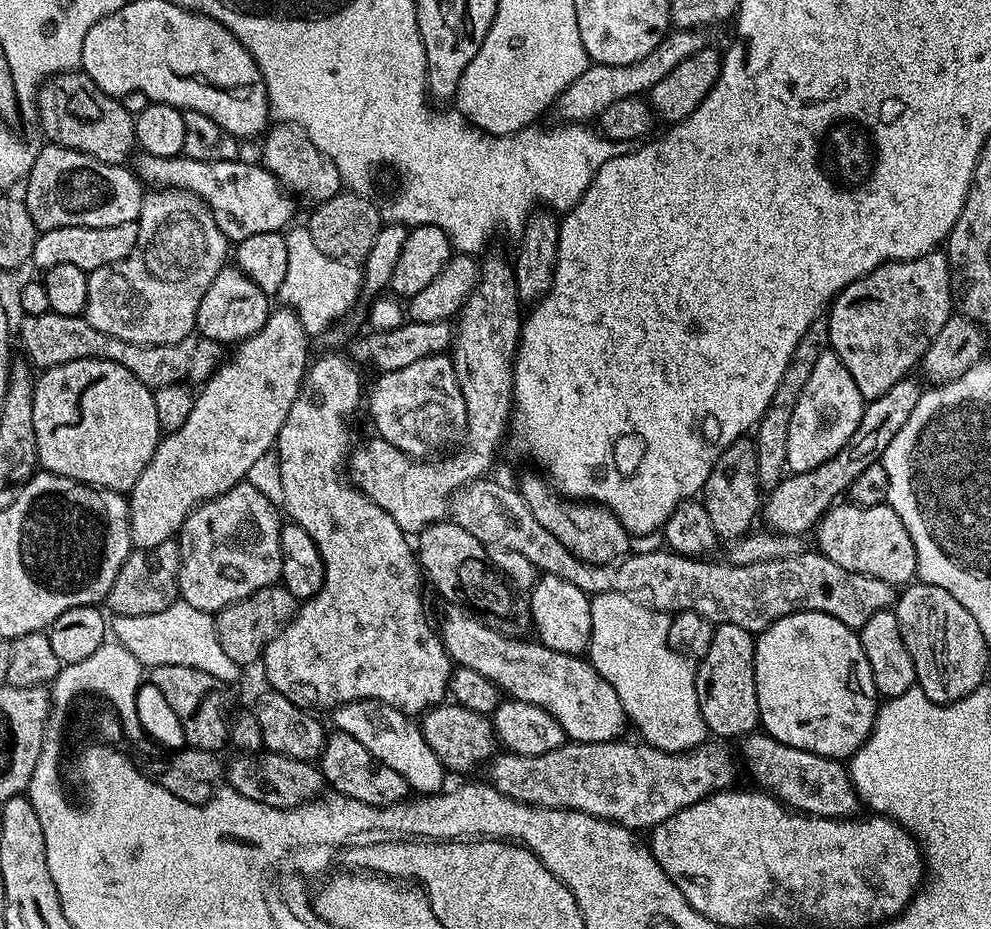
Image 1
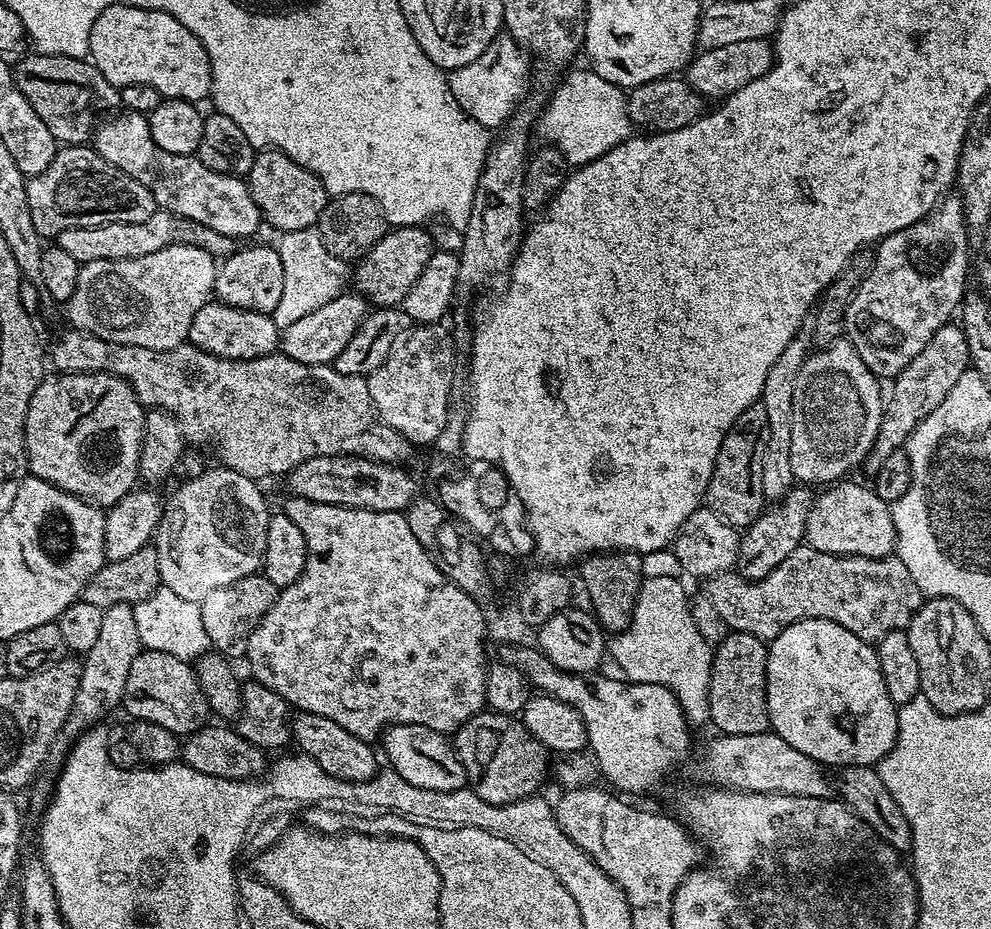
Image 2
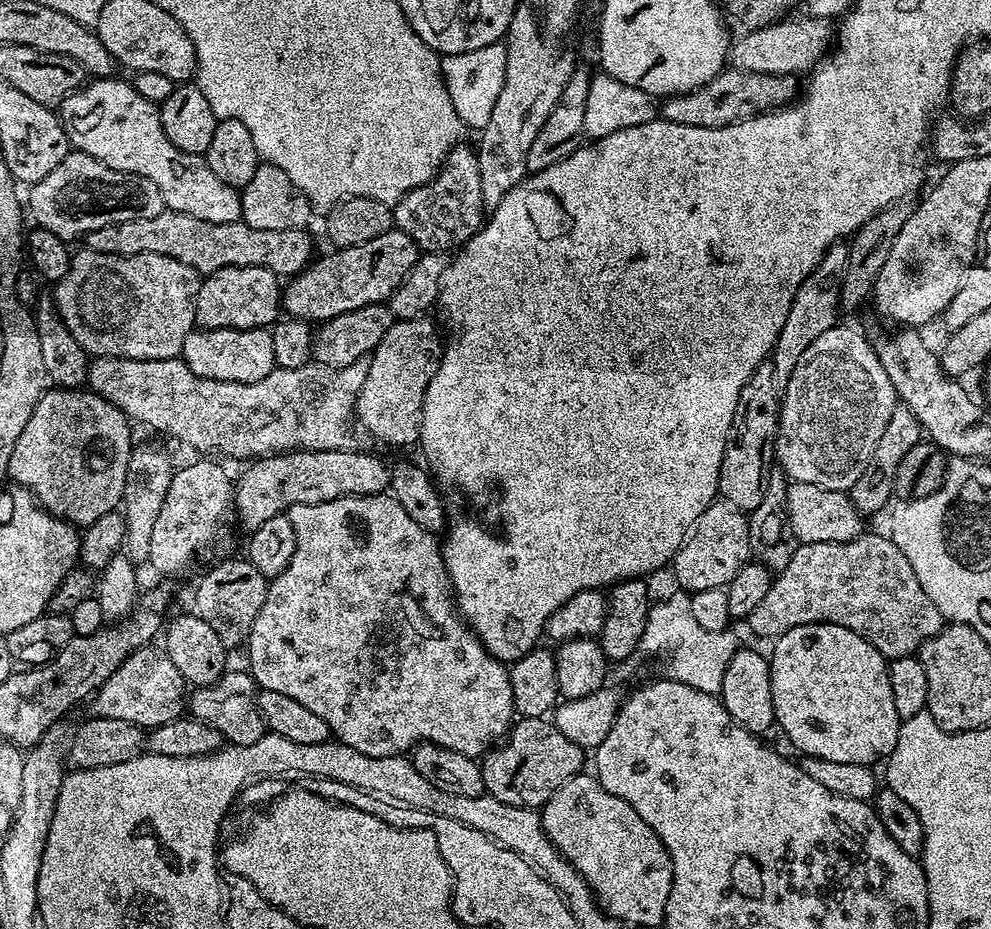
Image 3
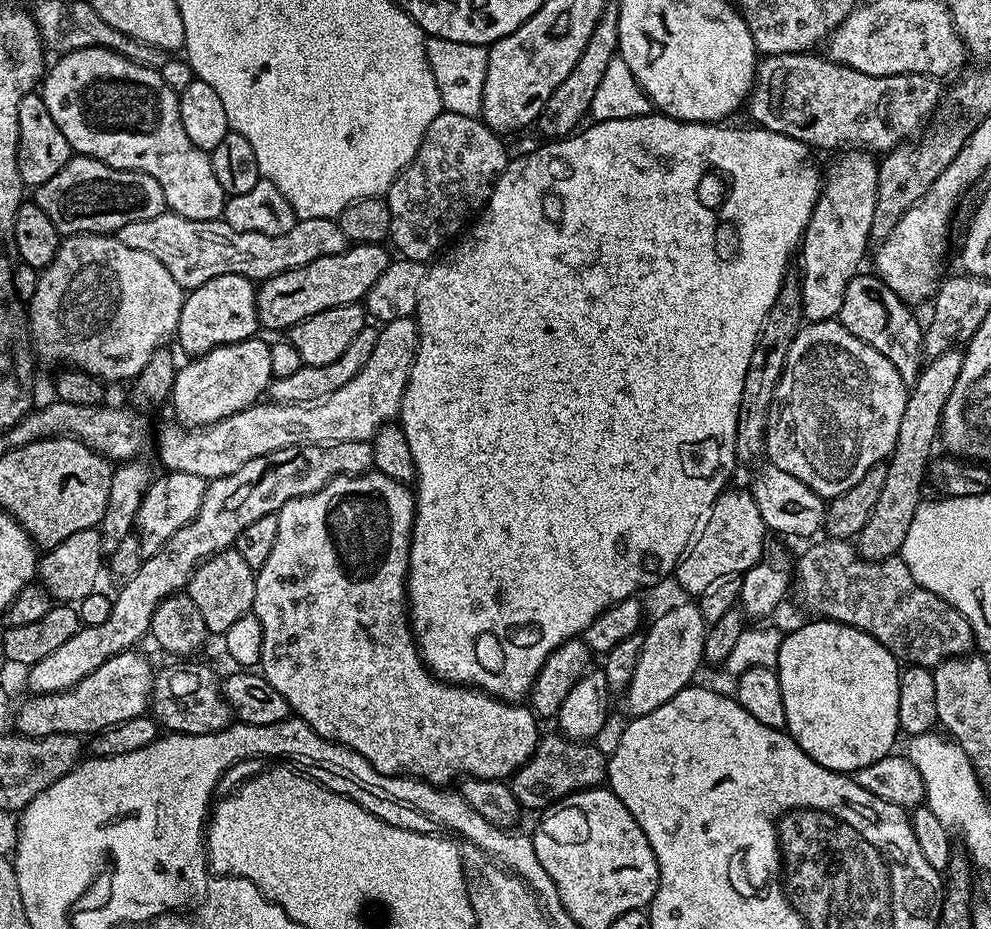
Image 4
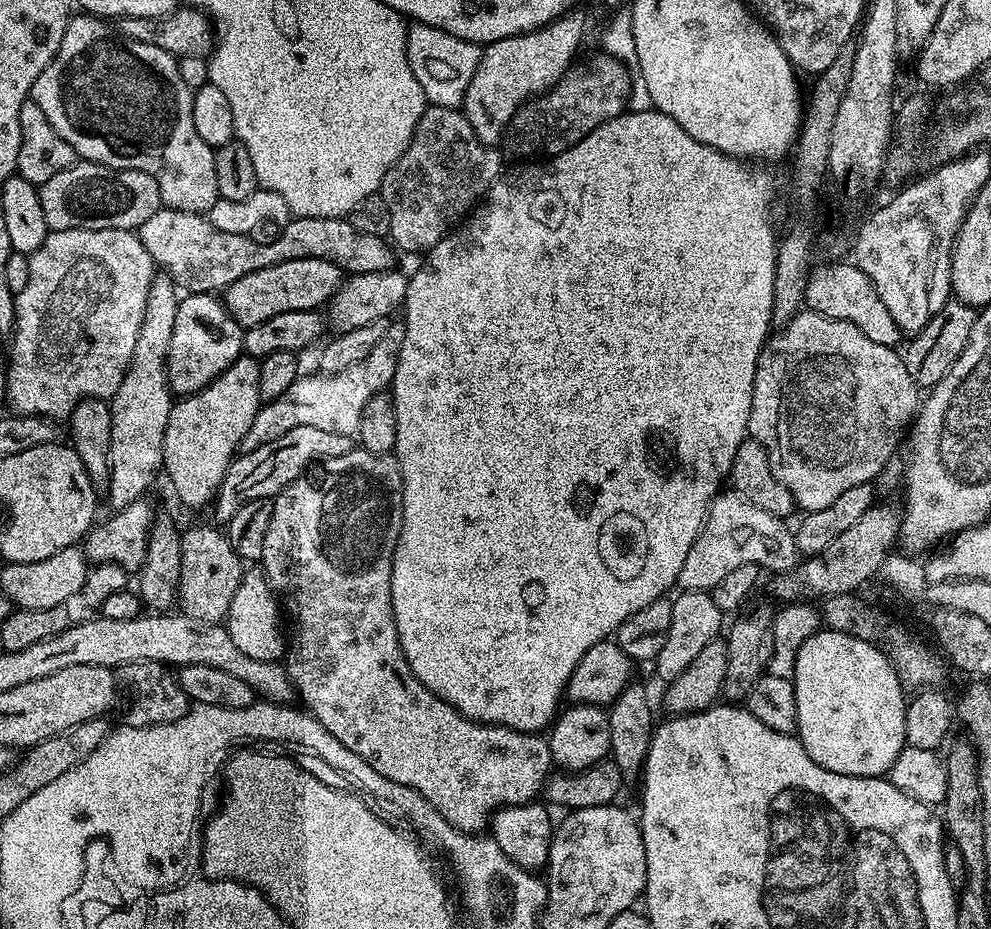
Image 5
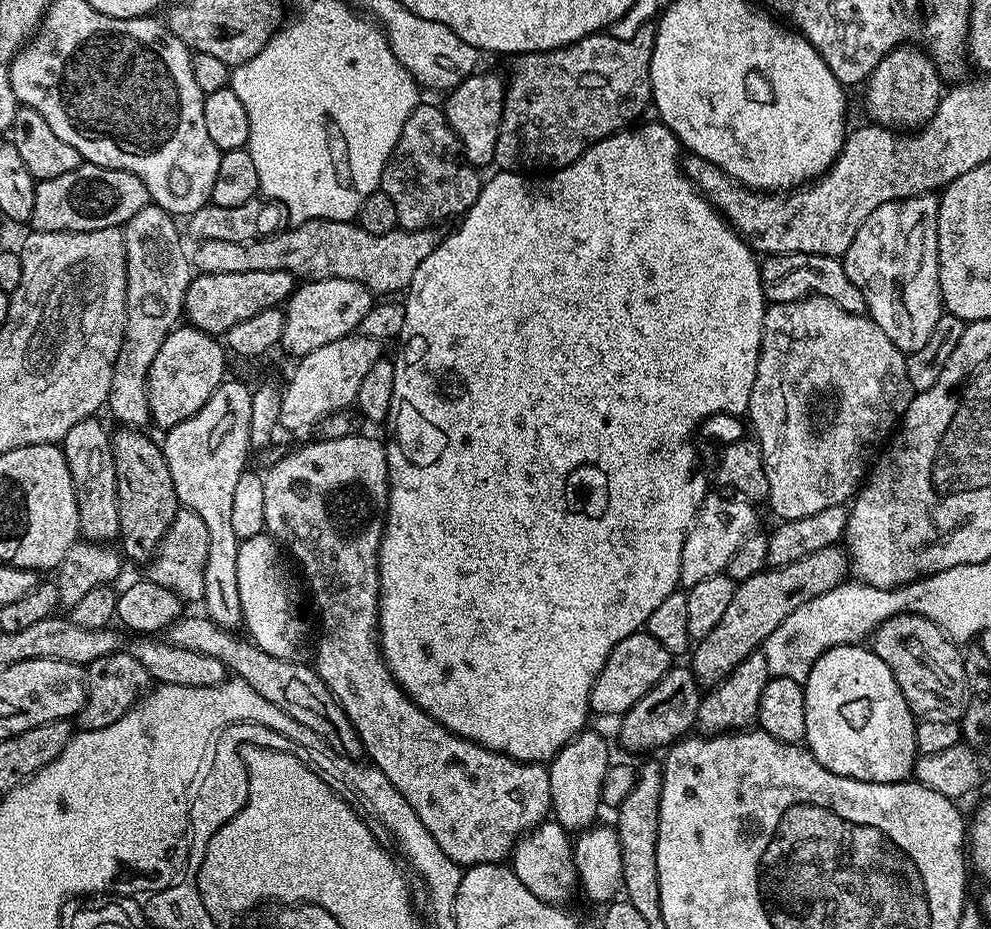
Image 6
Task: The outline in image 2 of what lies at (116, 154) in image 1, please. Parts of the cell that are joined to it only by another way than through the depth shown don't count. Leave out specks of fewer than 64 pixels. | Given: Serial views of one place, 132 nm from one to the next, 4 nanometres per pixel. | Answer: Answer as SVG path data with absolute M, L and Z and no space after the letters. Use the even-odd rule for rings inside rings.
M30 52L14 66L16 85L30 102L38 118L49 127L57 143L80 146L87 143L95 131L96 116L106 110L115 111L120 105L120 91L108 82L89 59L66 55L42 55Z

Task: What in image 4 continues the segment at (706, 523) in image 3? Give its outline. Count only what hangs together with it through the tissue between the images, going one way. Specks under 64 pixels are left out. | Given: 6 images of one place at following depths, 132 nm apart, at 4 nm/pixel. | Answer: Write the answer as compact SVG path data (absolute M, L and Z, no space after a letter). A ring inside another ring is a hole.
M729 487L713 502L687 552L676 563L674 580L686 591L699 594L706 586L714 586L714 582L728 576L740 576L765 559L764 536L768 535L769 530L762 522L762 514L758 514L758 502L754 502L751 491Z

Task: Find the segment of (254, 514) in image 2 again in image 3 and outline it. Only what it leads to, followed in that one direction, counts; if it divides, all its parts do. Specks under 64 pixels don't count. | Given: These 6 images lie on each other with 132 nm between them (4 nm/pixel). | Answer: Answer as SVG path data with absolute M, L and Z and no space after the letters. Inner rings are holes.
M196 459L200 460L173 471L166 502L162 502L162 511L154 521L147 563L164 576L182 571L191 562L192 556L202 555L219 538L224 515L227 512L229 515L234 504L233 477L228 477L223 466L212 461L215 459Z

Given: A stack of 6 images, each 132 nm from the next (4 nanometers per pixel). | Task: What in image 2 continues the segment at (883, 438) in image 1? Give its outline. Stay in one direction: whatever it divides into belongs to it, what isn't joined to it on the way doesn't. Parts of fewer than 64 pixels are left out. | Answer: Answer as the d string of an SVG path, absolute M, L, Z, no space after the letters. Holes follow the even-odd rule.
M793 486L783 498L765 507L757 520L743 529L735 566L735 571L739 572L742 578L751 581L764 580L774 570L778 570L778 566L782 566L786 558L790 558L795 548L805 543L806 518L812 508L813 499L814 492L811 487Z

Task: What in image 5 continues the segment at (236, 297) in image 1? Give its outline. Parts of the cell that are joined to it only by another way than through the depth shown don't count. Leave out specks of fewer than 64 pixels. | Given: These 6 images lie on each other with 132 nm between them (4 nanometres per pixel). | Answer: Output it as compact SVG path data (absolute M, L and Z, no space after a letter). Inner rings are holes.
M244 354L241 355L240 359L236 360L231 366L225 370L220 376L214 377L204 388L198 390L193 396L186 396L177 399L172 405L170 410L170 418L166 422L166 436L164 438L164 445L162 446L162 454L164 455L164 466L162 469L163 475L168 475L168 480L172 483L172 488L176 491L176 496L185 504L188 508L200 508L203 504L211 505L213 503L216 489L220 487L222 478L226 474L226 470L232 465L234 457L237 452L241 449L240 443L242 438L246 436L246 430L250 430L250 422L254 422L257 412L262 407L262 401L260 398L260 387L258 386L258 370L260 369L259 363L253 357Z

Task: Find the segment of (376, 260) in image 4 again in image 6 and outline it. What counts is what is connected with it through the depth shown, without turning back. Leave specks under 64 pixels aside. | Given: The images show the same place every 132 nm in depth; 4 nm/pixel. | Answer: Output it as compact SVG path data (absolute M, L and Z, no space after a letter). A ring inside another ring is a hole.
M246 270L242 274L202 272L193 275L182 312L191 327L220 338L230 330L230 326L236 326L267 308L283 305L297 287L297 277L286 270Z

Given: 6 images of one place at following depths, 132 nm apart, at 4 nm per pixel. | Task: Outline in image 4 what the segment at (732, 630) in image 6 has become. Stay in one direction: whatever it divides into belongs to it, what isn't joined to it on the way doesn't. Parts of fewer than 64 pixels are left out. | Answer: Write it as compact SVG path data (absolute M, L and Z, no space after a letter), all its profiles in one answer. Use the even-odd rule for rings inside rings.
M960 350L933 356L921 367L916 383L911 385L902 423L898 425L898 442L886 461L886 486L882 486L882 498L854 540L854 547L863 559L885 560L897 555L906 542L910 522L914 522L914 514L922 502L920 487L925 487L928 466L934 456L932 443L937 443L940 435L940 415L944 413L950 390L954 390L954 382L958 382L958 374L962 374L963 361L964 353Z

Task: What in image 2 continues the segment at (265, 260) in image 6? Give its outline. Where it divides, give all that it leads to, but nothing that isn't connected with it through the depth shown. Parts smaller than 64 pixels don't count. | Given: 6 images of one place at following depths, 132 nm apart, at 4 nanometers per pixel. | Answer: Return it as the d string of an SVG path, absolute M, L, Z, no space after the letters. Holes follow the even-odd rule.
M157 210L146 222L110 222L106 226L74 226L74 230L62 230L54 237L55 247L66 250L80 265L103 260L133 260L154 250L162 250L167 244L193 244L206 249L211 256L223 258L232 255L234 242L226 234L218 234L193 220L182 220L170 212Z

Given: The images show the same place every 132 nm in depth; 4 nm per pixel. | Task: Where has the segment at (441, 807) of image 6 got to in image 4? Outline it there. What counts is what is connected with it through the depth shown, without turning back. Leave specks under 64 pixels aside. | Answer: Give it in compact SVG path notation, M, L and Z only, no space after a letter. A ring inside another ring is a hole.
M378 471L364 472L361 476L335 476L322 490L309 496L294 498L280 507L276 513L278 518L278 538L274 538L274 547L270 550L270 558L256 572L256 589L252 603L254 615L262 626L262 654L258 665L259 671L286 698L289 709L299 719L308 723L322 738L334 740L337 744L345 744L350 750L362 754L378 770L387 776L416 776L437 786L448 786L461 778L490 778L507 781L534 754L536 743L540 741L542 729L539 728L538 717L531 707L520 702L499 700L488 692L478 688L470 688L459 684L450 684L433 676L424 659L420 657L420 649L412 634L412 625L408 615L408 555L412 545L412 523L416 517L416 498L413 489L402 482L394 482L394 478L386 478L386 474Z

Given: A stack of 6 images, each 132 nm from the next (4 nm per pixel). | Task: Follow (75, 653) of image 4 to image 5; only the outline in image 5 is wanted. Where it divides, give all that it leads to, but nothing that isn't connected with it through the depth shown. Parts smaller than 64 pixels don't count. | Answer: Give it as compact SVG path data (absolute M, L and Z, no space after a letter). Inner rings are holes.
M294 426L294 430L286 430L282 438L274 438L274 442L266 442L266 446L237 455L216 489L217 518L226 522L248 500L275 498L287 484L304 475L317 462L338 458L338 454L346 454L352 447L353 437L346 434L333 434L331 430L318 430L314 426Z

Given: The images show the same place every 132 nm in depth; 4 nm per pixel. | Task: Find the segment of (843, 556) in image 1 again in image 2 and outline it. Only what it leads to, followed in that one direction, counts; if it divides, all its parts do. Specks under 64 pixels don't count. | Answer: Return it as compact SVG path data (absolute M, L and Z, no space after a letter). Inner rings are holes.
M837 482L825 487L815 497L806 518L807 547L822 550L835 556L861 556L882 558L893 555L896 547L896 531L889 501L878 498L871 487L864 484Z

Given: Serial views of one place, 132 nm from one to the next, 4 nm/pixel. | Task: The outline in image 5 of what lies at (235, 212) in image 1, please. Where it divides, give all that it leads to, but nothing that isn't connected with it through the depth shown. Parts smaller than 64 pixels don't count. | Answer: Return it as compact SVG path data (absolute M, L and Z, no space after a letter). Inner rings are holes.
M91 14L73 15L62 34L58 54L54 54L50 66L38 74L30 99L42 106L42 114L50 118L50 126L70 142L80 160L150 174L150 178L158 182L163 207L207 213L220 194L214 174L216 153L198 138L198 130L194 130L193 89L182 82L177 57L150 42L125 40L113 25L111 28L108 24L111 23L107 19Z

